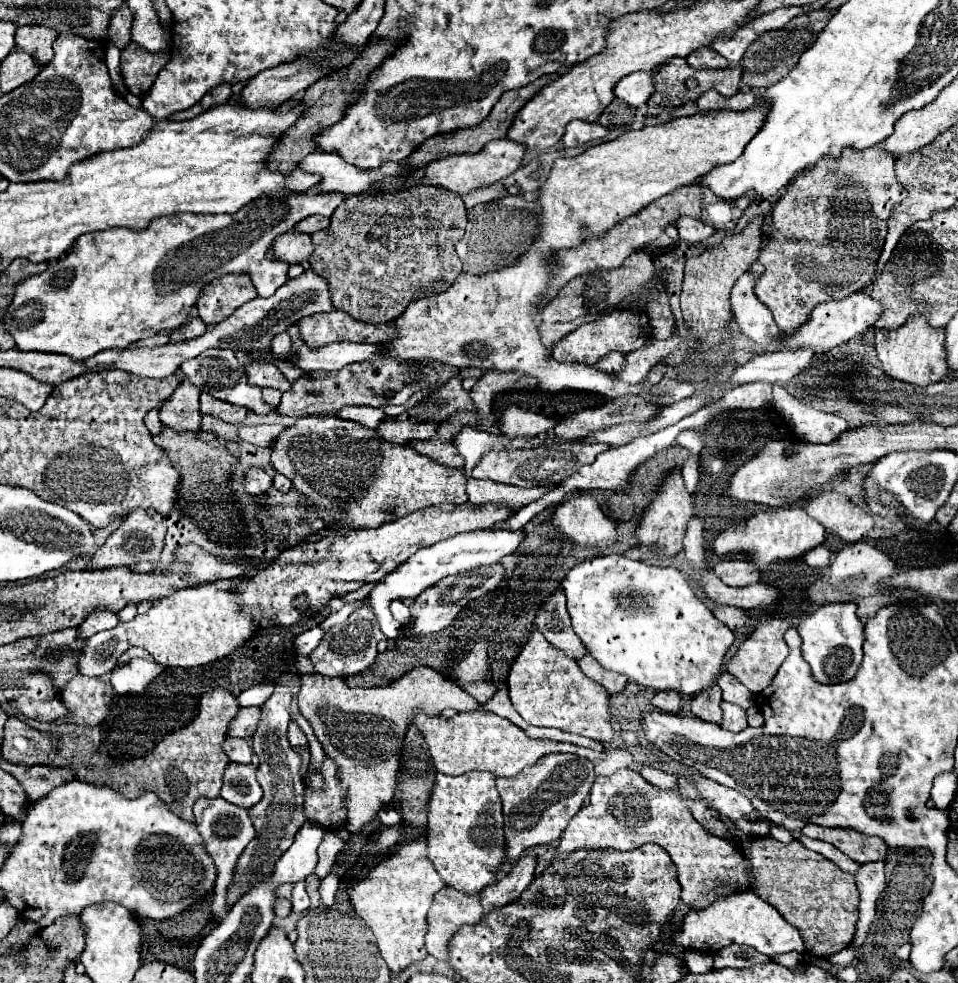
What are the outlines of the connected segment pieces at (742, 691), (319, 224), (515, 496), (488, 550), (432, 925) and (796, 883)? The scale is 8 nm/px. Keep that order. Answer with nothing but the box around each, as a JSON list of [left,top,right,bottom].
[[717,673,755,709],[297,217,329,235],[467,477,557,509],[369,529,523,639],[427,887,483,961],[745,837,859,955]]

